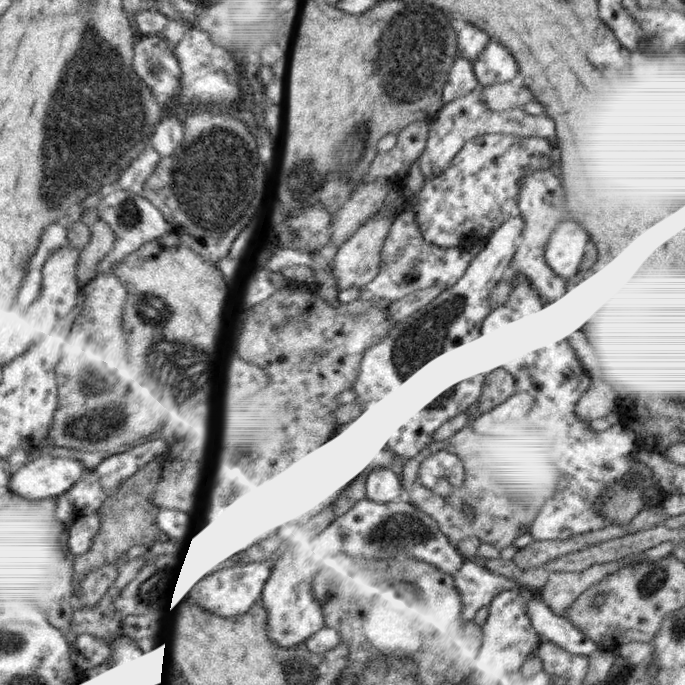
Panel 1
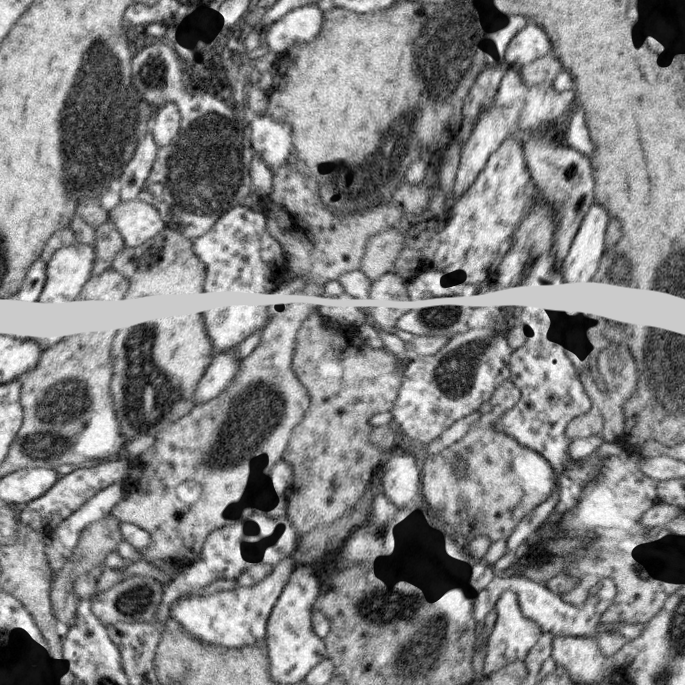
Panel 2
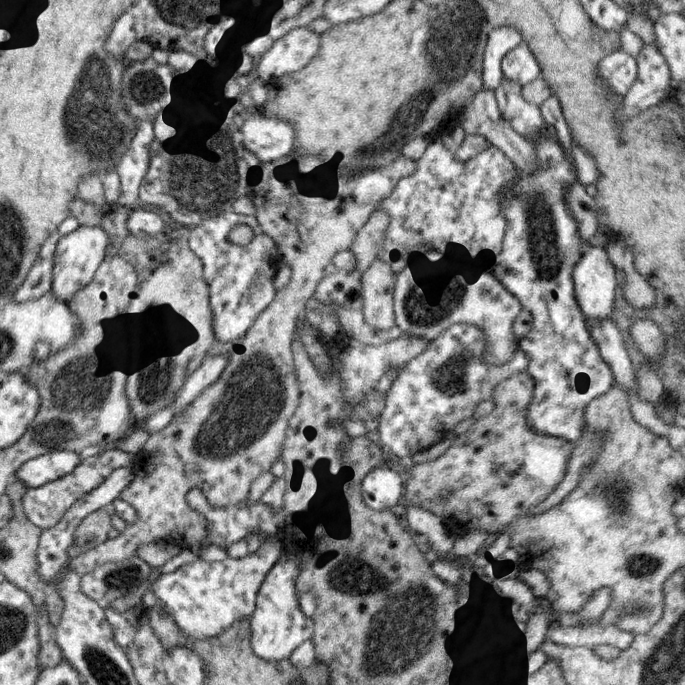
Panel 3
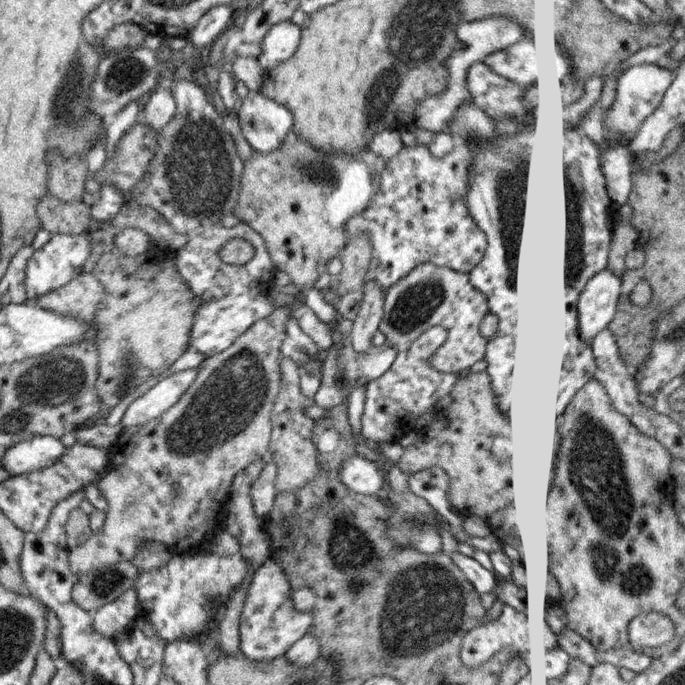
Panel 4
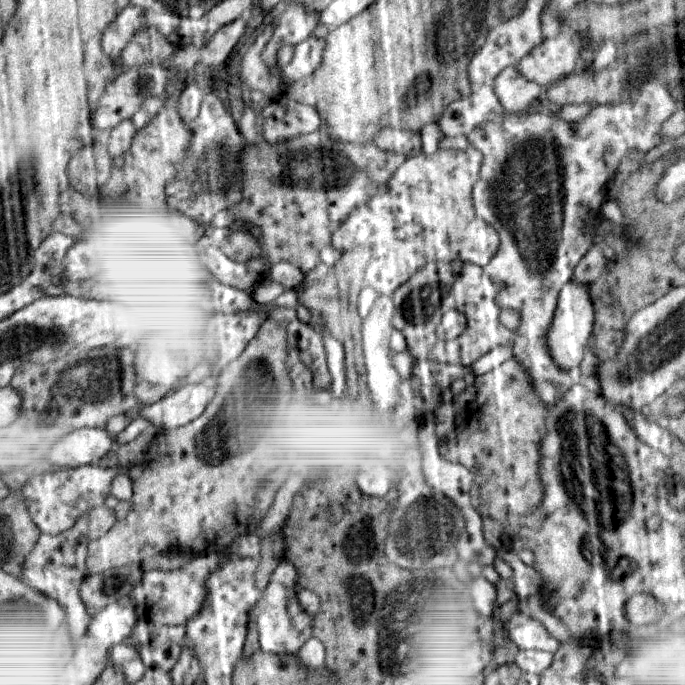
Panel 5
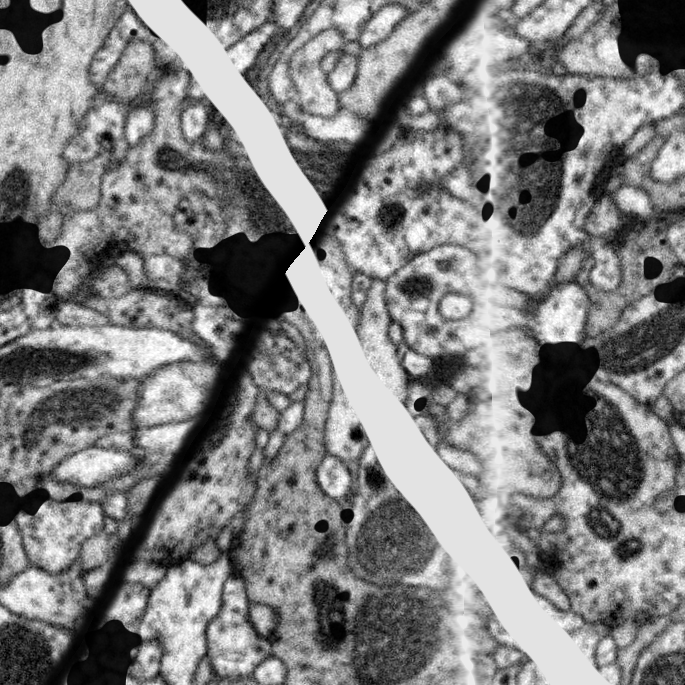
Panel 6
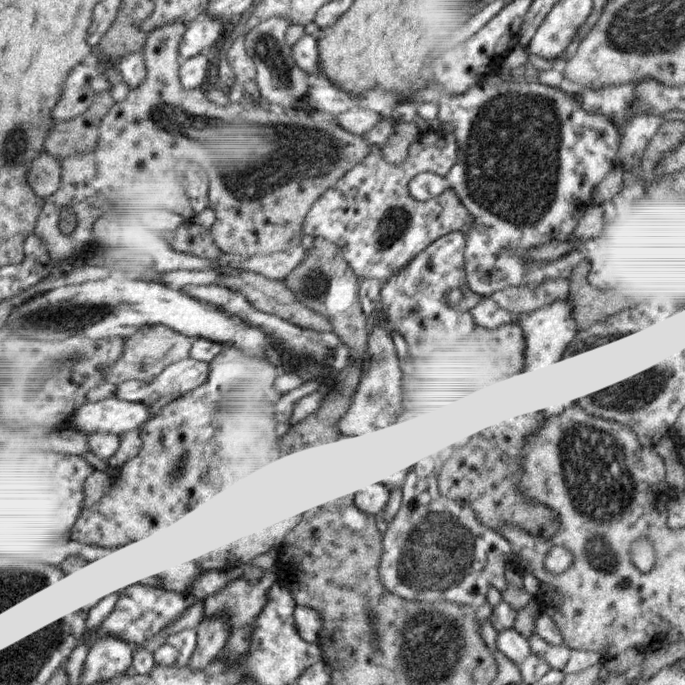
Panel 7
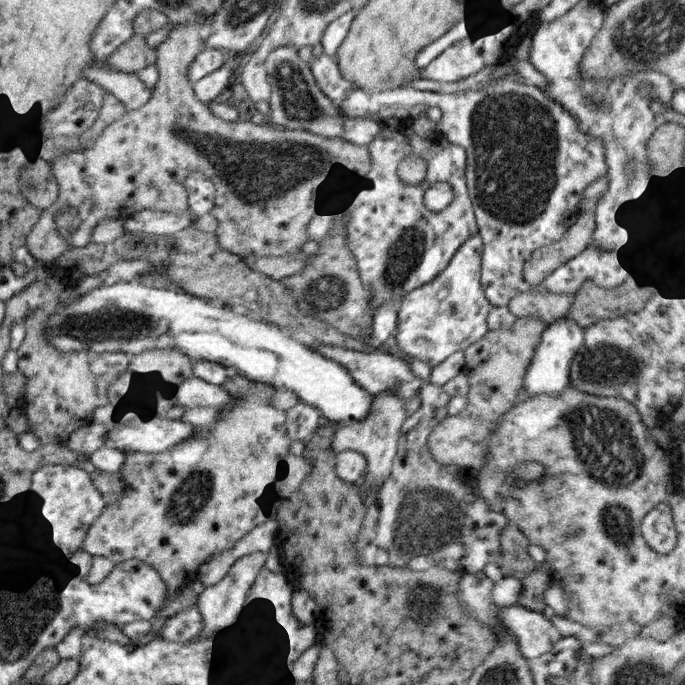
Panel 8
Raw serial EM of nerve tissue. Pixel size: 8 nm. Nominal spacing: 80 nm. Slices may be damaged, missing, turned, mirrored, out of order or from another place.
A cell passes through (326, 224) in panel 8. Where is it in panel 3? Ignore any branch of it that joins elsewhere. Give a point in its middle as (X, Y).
(445, 206)

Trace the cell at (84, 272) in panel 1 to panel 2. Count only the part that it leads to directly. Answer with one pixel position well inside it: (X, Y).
(108, 244)

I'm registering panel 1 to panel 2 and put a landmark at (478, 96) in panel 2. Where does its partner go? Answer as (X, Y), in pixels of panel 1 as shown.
(451, 96)

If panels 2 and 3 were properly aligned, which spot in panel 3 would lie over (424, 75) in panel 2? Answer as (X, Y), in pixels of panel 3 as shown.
(428, 75)

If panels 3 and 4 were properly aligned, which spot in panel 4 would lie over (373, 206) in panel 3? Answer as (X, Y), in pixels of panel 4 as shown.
(363, 214)

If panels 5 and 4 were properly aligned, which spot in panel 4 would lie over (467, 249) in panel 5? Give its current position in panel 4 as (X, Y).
(456, 255)

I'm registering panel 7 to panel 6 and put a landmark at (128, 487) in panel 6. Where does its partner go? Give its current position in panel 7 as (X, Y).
(118, 436)

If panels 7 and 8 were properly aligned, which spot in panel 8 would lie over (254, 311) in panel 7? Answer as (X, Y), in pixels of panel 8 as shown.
(260, 320)

